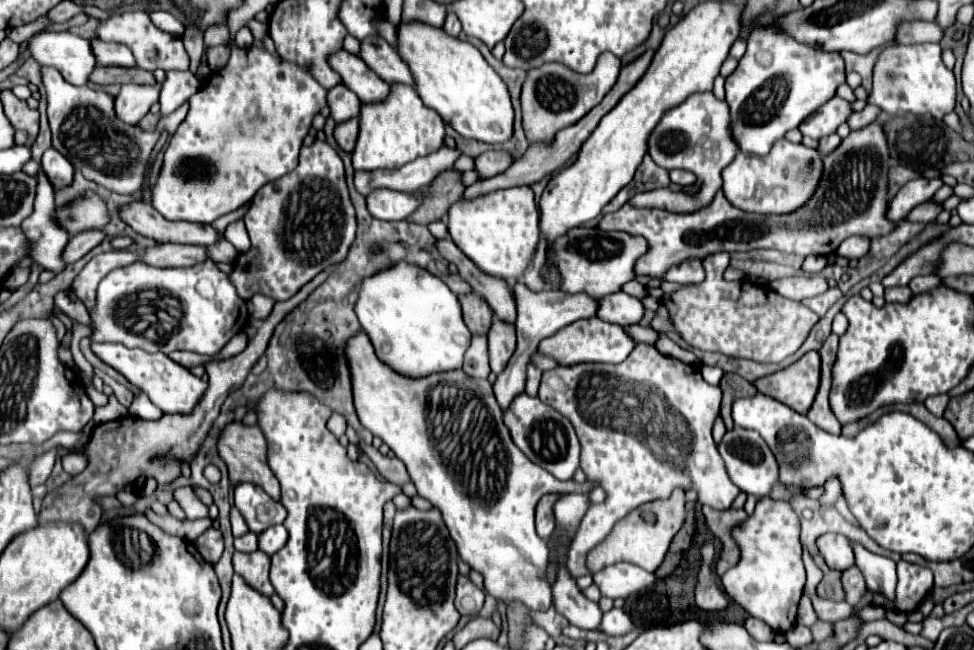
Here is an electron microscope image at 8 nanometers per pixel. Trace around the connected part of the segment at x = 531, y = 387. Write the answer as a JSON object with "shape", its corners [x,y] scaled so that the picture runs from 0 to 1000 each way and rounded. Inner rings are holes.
{"shape":[[[543,557],[541,560],[541,594],[539,594],[539,603],[545,606],[545,609],[551,609],[553,588],[555,588],[555,569],[547,557]]]}

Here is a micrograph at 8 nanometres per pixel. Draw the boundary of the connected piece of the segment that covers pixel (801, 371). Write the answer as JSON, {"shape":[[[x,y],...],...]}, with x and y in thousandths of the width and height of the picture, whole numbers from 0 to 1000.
{"shape":[[[833,542],[826,545],[820,557],[812,560],[808,569],[781,582],[779,588],[775,588],[775,597],[792,612],[798,612],[820,637],[829,637],[841,600],[841,582],[843,551],[839,542]]]}

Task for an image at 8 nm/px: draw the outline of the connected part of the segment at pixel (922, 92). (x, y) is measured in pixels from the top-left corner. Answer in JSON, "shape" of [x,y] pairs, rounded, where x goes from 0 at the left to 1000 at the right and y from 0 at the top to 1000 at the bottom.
{"shape":[[[915,68],[911,71],[896,105],[896,138],[892,160],[902,163],[915,178],[923,175],[956,175],[966,185],[980,166],[980,117],[966,92],[964,68]]]}

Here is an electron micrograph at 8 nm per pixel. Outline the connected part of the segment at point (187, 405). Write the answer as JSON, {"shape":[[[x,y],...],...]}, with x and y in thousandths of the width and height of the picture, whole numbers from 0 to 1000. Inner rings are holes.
{"shape":[[[98,526],[93,535],[106,557],[122,569],[132,588],[151,603],[155,618],[159,618],[159,625],[163,625],[169,637],[196,637],[213,603],[213,588],[198,578],[194,566],[178,557],[167,542],[149,542],[145,535],[130,535],[126,529],[114,529],[114,526],[106,529]]]}

